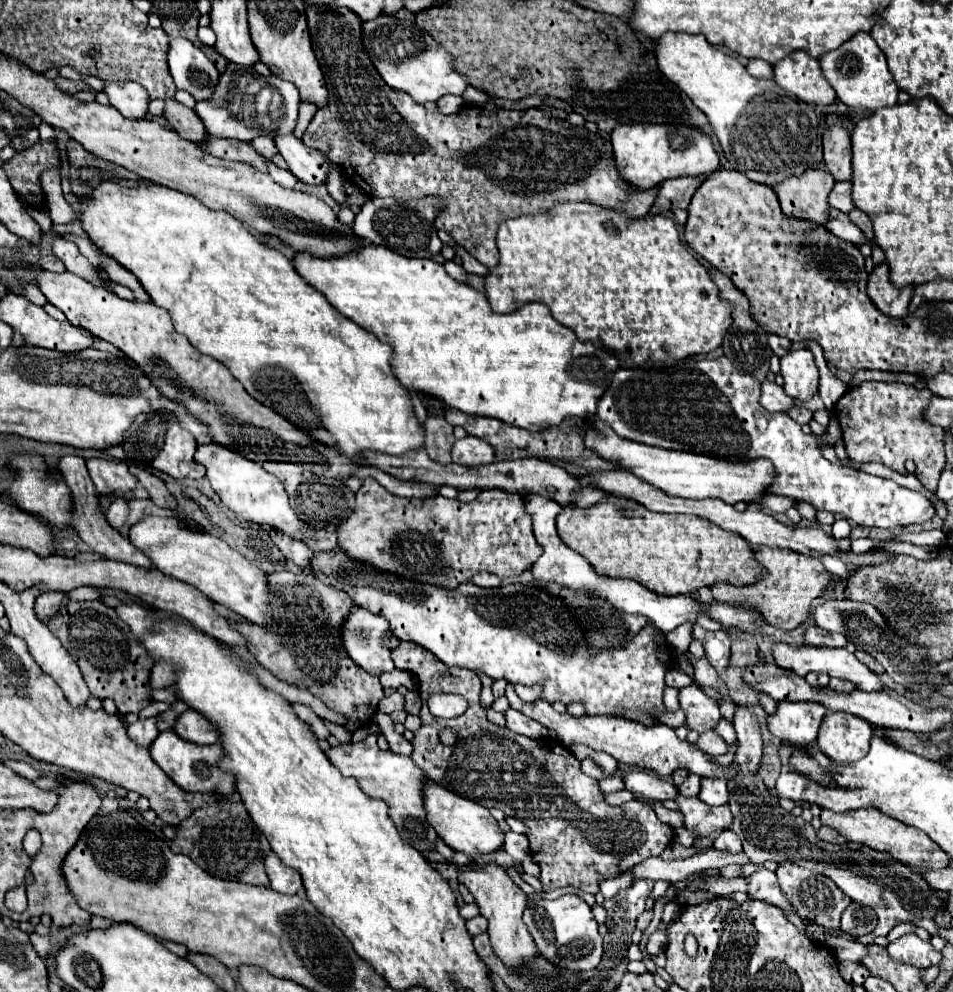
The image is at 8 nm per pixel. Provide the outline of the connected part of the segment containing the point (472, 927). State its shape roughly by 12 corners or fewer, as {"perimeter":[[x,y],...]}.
{"perimeter":[[482,915],[466,923],[470,935],[486,931],[486,917]]}

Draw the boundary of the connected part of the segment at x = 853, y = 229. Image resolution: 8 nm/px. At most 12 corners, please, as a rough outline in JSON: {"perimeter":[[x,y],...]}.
{"perimeter":[[838,209],[824,225],[838,239],[860,243],[864,233]]}

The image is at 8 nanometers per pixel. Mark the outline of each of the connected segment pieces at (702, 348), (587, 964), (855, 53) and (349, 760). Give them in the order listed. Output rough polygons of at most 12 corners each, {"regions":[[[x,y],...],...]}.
{"regions":[[[666,215],[504,221],[496,313],[544,303],[636,369],[722,345],[728,301]],[[578,895],[530,899],[538,951],[578,973],[600,965],[602,937]],[[868,33],[820,57],[848,107],[892,107],[898,87]],[[376,737],[324,751],[344,777],[388,805],[400,837],[434,851],[426,777]]]}

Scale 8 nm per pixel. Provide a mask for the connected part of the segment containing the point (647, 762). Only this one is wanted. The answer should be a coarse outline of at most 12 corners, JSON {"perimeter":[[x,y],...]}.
{"perimeter":[[506,687],[510,707],[616,761],[670,777],[734,777],[666,725],[614,715],[558,713],[548,701],[524,703]]}

